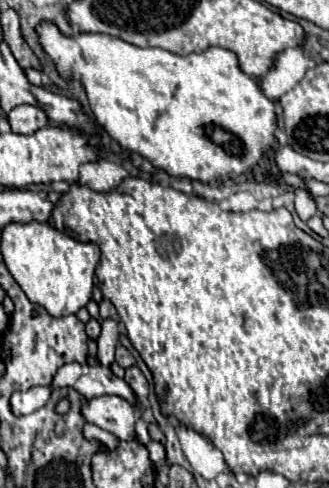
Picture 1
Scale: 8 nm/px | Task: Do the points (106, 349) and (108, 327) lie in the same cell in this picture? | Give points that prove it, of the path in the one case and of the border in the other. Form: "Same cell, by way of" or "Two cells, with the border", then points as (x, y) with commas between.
Same cell, by way of (107, 338)

